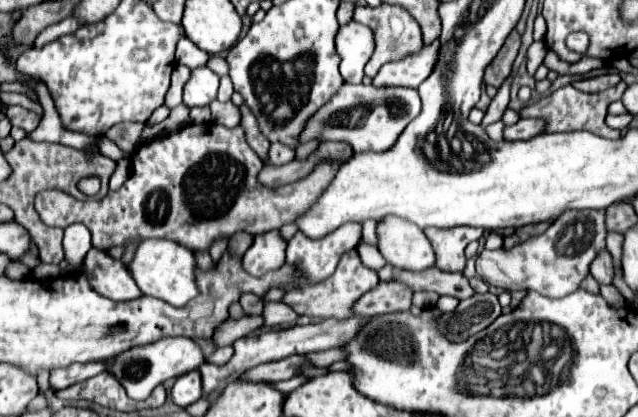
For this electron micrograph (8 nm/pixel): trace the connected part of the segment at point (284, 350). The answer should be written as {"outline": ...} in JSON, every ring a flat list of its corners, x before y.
{"outline":[[352,318,352,320,322,320,322,322,312,322,308,326,292,326,286,330,278,330,278,332,264,332,260,336,250,334,250,338,238,338,232,346,234,346,234,356,222,364,210,364,204,362,200,366,200,374,202,374,202,384,204,384,204,394,214,392,224,388,226,384,238,380,238,376,258,364,264,362,274,362,274,360,282,360,294,354,308,354,308,352,320,352,320,350,328,350,328,348,338,348,340,344,346,344,348,340,354,338,354,334,358,332,358,328,364,324,364,318]]}

